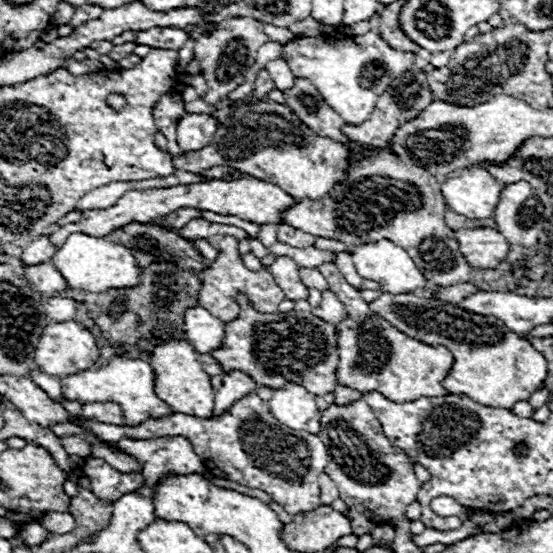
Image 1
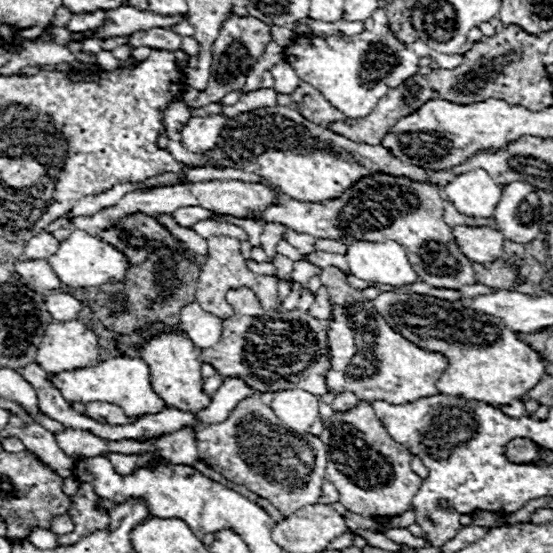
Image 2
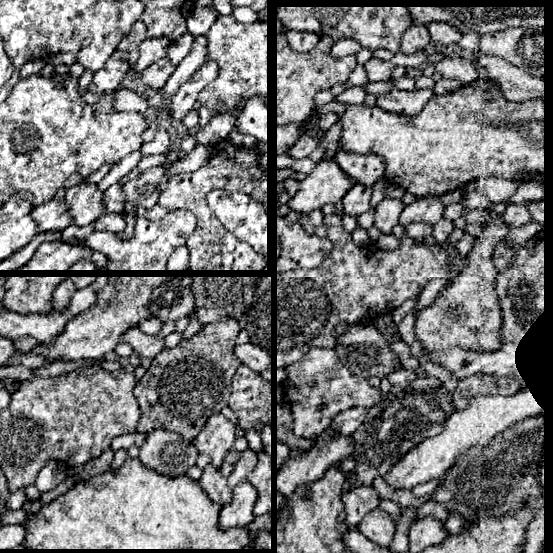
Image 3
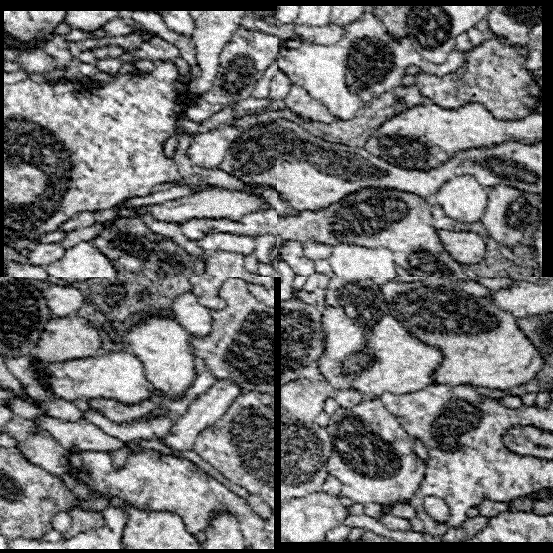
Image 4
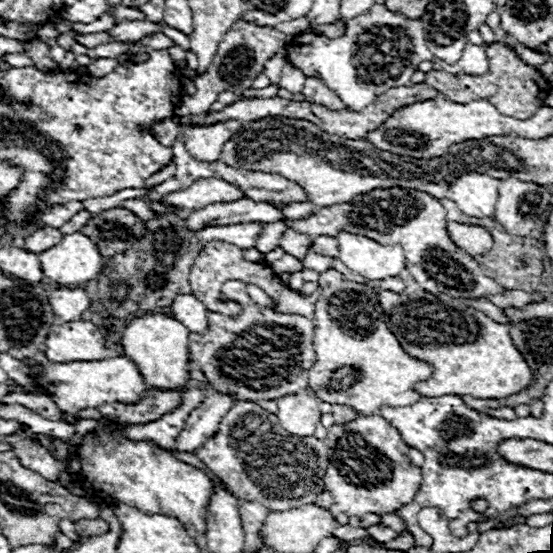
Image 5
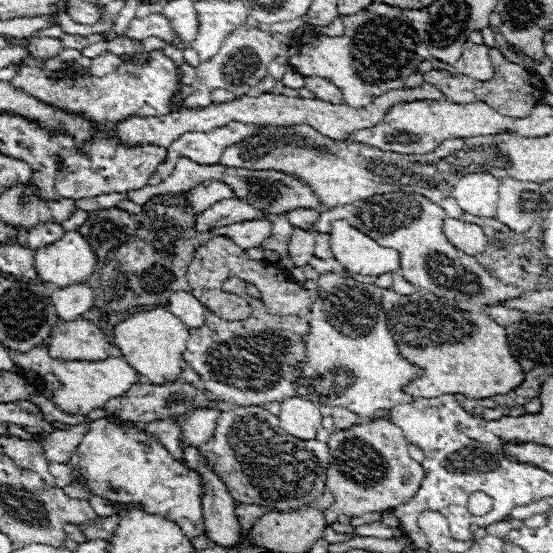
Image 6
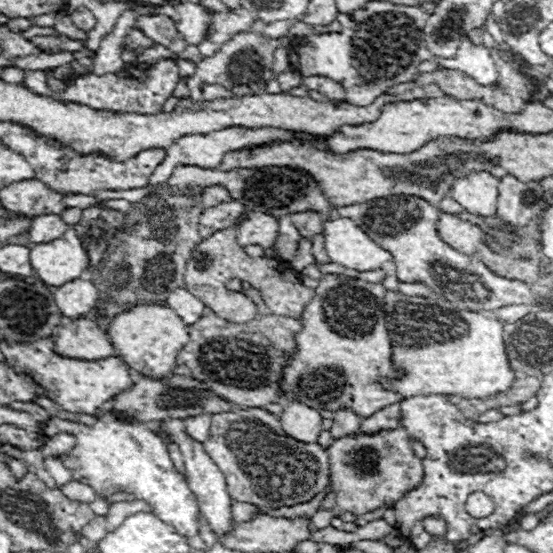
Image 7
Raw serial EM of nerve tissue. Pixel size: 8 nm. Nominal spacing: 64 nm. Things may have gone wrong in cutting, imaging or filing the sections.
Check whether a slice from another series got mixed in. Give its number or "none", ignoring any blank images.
3

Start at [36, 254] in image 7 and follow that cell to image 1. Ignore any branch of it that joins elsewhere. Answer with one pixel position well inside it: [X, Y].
[93, 265]

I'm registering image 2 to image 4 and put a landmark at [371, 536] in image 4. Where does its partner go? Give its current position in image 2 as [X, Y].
[367, 547]

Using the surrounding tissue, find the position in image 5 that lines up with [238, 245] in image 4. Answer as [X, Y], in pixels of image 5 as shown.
[234, 235]

